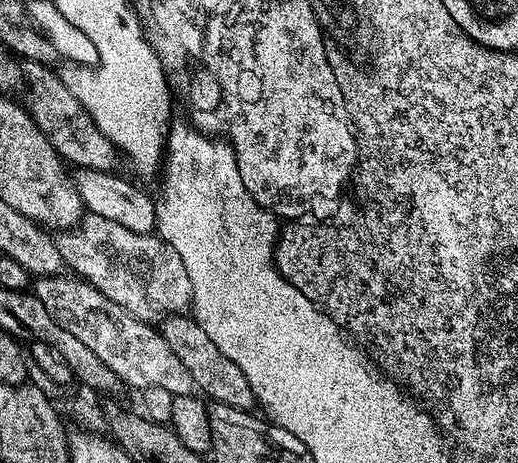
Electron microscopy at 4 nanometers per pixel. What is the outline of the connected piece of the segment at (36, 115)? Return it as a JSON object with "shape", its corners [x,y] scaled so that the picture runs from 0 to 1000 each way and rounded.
{"shape":[[[48,134],[42,151],[50,197],[52,188],[56,197],[50,238],[73,270],[77,285],[89,296],[89,305],[97,305],[97,313],[104,313],[104,322],[116,333],[116,341],[124,346],[125,354],[137,356],[141,363],[164,361],[218,374],[241,367],[237,363],[243,361],[239,337],[193,285],[189,270],[181,270],[174,244],[166,244],[166,235],[151,218],[151,210],[143,210],[143,201],[135,201],[135,192],[127,192],[114,160],[95,138]]]}

